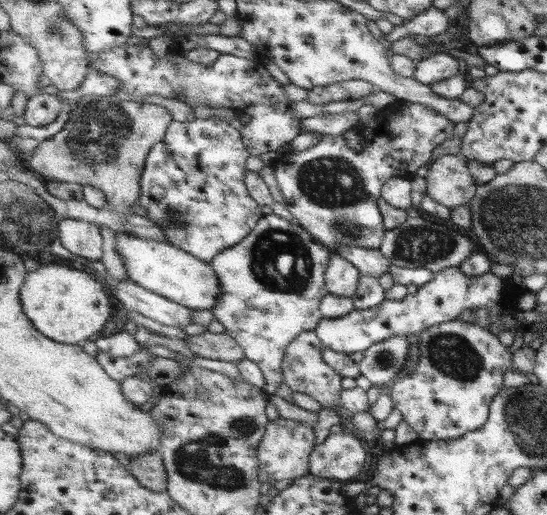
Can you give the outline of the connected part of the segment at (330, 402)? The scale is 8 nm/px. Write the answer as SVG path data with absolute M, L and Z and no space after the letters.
M317 330L303 332L288 347L284 375L285 382L293 389L293 392L305 393L313 397L313 399L321 403L324 409L334 409L342 404L344 377L325 362L324 352L326 348Z

